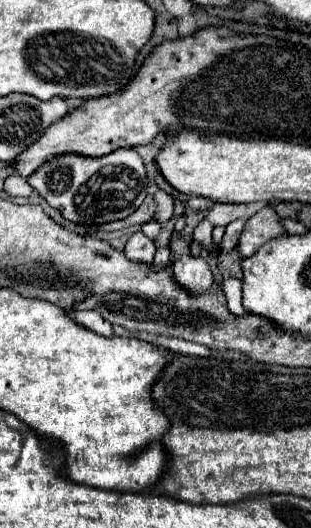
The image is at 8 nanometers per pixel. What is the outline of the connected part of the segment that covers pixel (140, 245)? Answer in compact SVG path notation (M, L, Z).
M141 231L133 233L129 237L129 241L125 243L125 255L131 261L143 261L143 263L153 263L153 255L155 255L155 243L143 235Z

